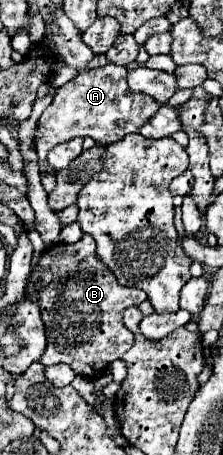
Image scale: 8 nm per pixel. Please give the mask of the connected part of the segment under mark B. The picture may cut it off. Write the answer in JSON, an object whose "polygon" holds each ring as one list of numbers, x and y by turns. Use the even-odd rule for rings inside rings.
{"polygon":[[84,235,72,245,48,247,28,275,26,289,28,297,40,303,40,313,46,325,48,347,40,359,44,367,66,363,76,375,96,379,112,361,120,359,132,347,134,335,124,327,122,313,124,309,146,301,146,293,118,285,114,273,98,259,90,235],[42,269,52,271,52,281,38,293,32,283,38,281]]}

